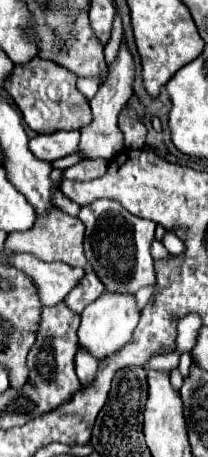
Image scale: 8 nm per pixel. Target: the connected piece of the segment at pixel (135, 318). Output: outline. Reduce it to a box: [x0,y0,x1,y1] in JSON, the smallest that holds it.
[79,292,139,358]

